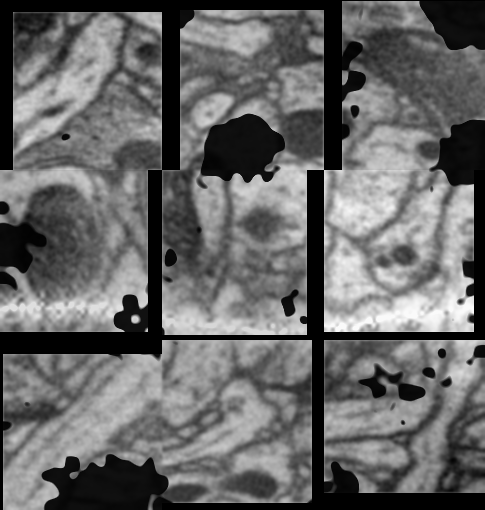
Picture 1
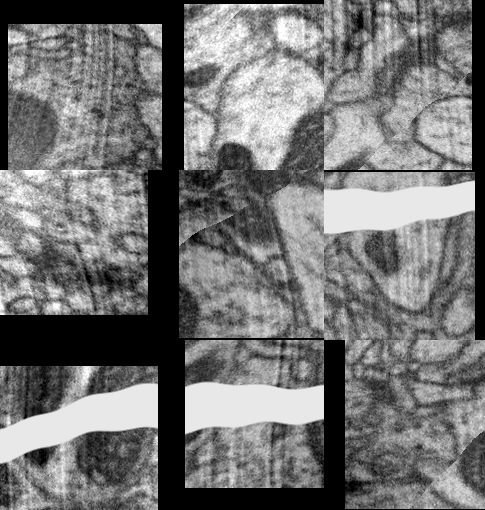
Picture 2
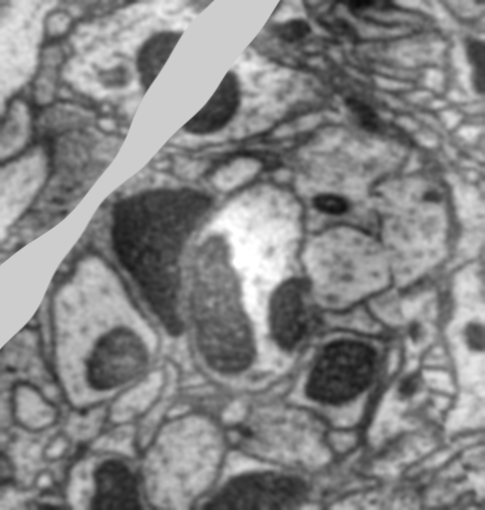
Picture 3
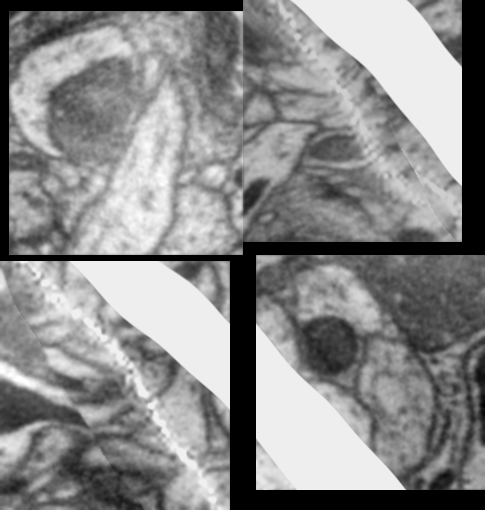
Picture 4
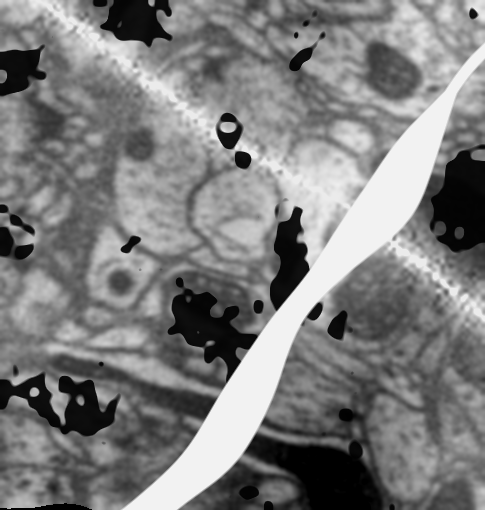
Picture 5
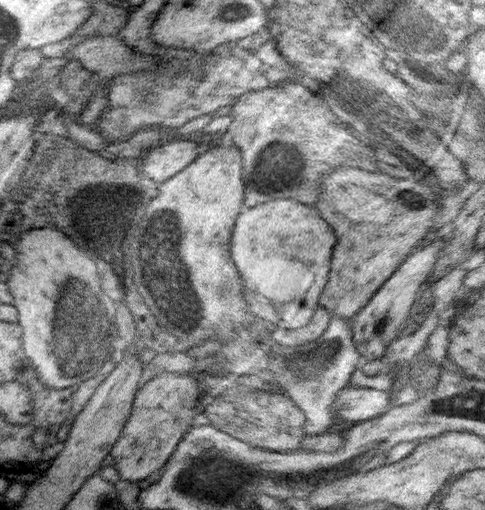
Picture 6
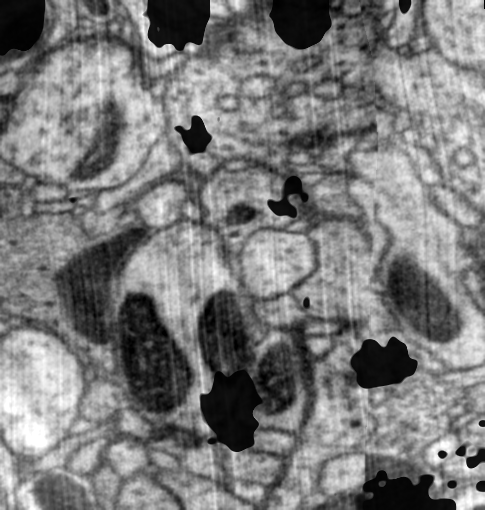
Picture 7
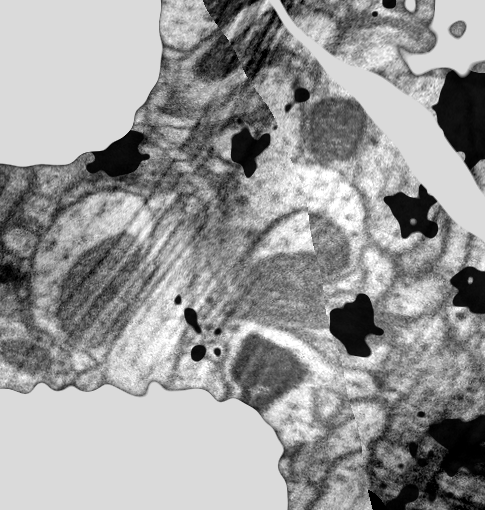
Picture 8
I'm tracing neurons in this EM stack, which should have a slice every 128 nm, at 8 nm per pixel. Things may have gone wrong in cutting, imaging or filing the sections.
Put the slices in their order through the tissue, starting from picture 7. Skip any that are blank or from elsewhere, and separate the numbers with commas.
7, 2, 3, 5, 6, 1, 4, 8

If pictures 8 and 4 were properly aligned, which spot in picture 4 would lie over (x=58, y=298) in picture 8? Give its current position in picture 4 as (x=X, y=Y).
(x=51, y=119)

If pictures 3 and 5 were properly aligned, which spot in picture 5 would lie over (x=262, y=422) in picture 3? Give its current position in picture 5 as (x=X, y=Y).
(x=337, y=399)

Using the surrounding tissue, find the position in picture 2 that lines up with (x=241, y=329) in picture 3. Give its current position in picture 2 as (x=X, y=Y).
(x=92, y=387)

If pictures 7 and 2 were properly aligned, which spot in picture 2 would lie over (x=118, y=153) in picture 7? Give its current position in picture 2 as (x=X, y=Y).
(x=484, y=491)

